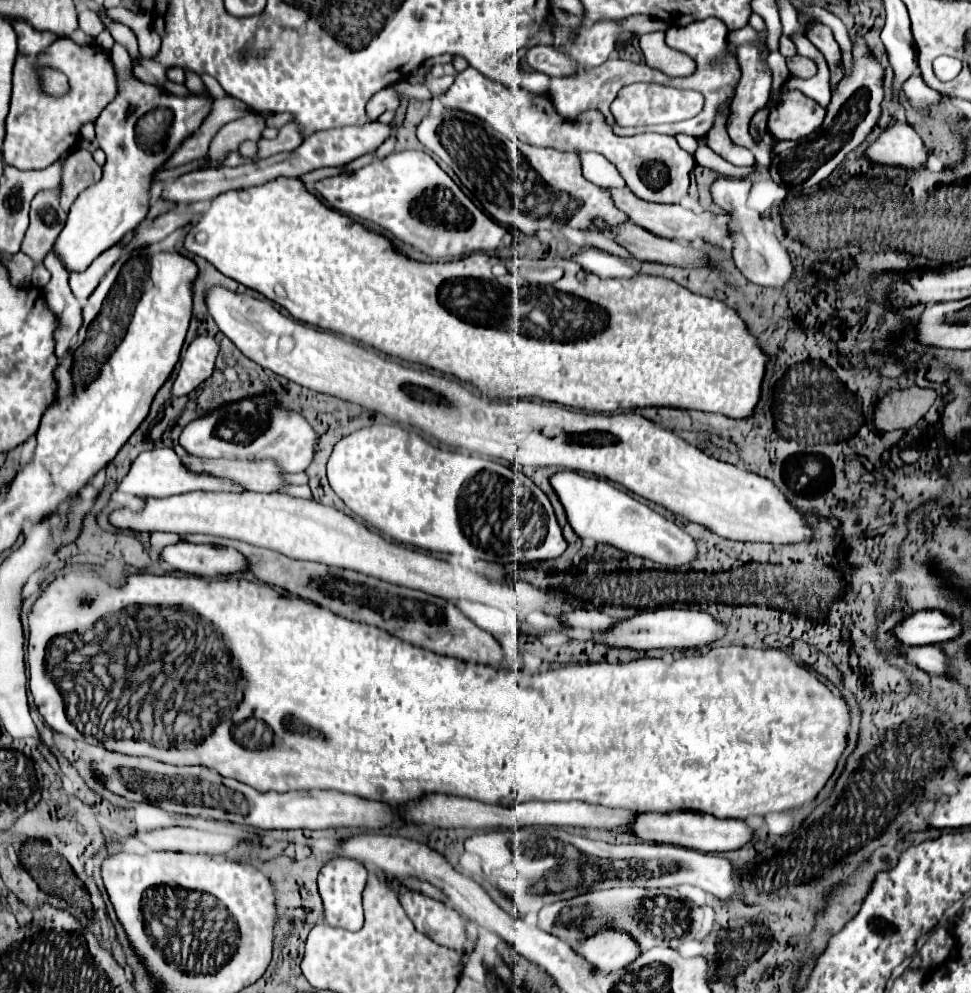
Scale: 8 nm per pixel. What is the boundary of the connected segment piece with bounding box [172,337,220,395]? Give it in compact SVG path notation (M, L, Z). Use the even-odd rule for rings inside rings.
M196 337L184 359L180 361L180 371L174 381L174 395L188 395L202 381L206 381L214 371L214 361L218 355L218 343L212 337Z

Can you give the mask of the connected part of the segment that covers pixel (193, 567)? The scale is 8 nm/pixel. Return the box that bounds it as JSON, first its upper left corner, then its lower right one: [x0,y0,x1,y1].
[160,543,248,577]

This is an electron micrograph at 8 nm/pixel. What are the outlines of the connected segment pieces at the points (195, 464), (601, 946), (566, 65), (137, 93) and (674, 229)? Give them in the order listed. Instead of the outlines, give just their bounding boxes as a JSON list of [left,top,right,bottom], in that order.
[[182,455,284,493],[576,931,640,971],[524,47,578,77],[54,45,214,271],[608,187,728,245]]

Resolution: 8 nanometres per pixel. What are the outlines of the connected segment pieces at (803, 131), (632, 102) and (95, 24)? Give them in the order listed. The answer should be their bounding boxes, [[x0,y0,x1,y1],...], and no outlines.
[[768,89,824,139],[612,83,702,125],[78,9,104,37]]

